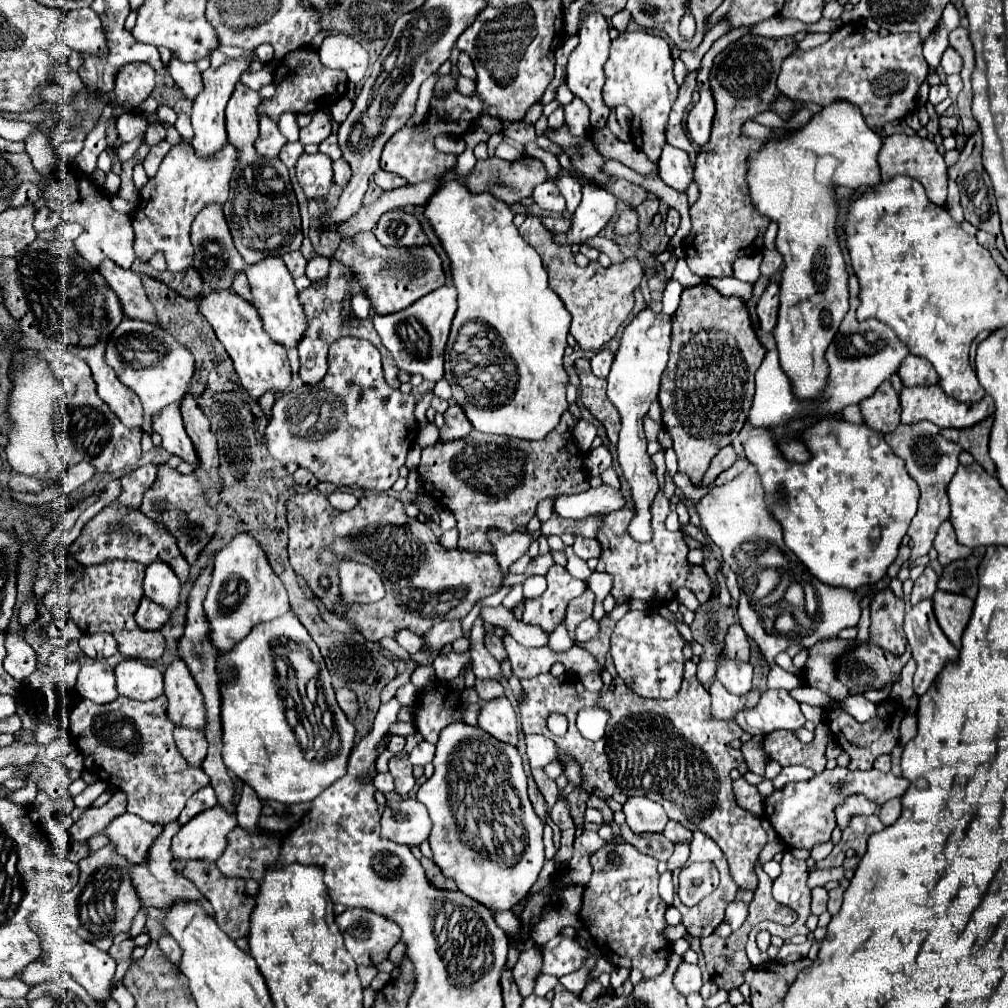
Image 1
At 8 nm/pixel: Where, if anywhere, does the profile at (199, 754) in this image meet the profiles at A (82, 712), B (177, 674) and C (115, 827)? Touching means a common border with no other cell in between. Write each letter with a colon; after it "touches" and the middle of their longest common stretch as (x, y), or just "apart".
A: touches (181, 752)
B: touches (190, 728)
C: apart

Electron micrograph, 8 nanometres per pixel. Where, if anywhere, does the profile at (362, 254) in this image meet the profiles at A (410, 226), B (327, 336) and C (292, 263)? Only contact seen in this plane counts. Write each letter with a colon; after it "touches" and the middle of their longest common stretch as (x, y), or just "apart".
A: touches (396, 245)
B: touches (354, 272)
C: apart

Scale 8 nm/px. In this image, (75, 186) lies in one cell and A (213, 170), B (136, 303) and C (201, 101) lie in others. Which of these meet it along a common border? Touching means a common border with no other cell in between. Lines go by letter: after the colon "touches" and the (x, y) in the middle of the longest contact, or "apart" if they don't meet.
A: touches (134, 235)
B: touches (114, 262)
C: apart

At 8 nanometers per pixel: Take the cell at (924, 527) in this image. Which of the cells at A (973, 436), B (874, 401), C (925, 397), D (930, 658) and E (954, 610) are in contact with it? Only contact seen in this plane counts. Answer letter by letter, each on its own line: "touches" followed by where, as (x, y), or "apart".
A: touches (950, 439)
B: touches (892, 430)
C: touches (921, 420)
D: apart
E: apart

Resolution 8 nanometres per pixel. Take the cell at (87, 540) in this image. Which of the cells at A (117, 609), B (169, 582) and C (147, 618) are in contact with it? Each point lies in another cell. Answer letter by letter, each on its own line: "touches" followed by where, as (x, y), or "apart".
A: touches (117, 559)
B: touches (170, 567)
C: apart

